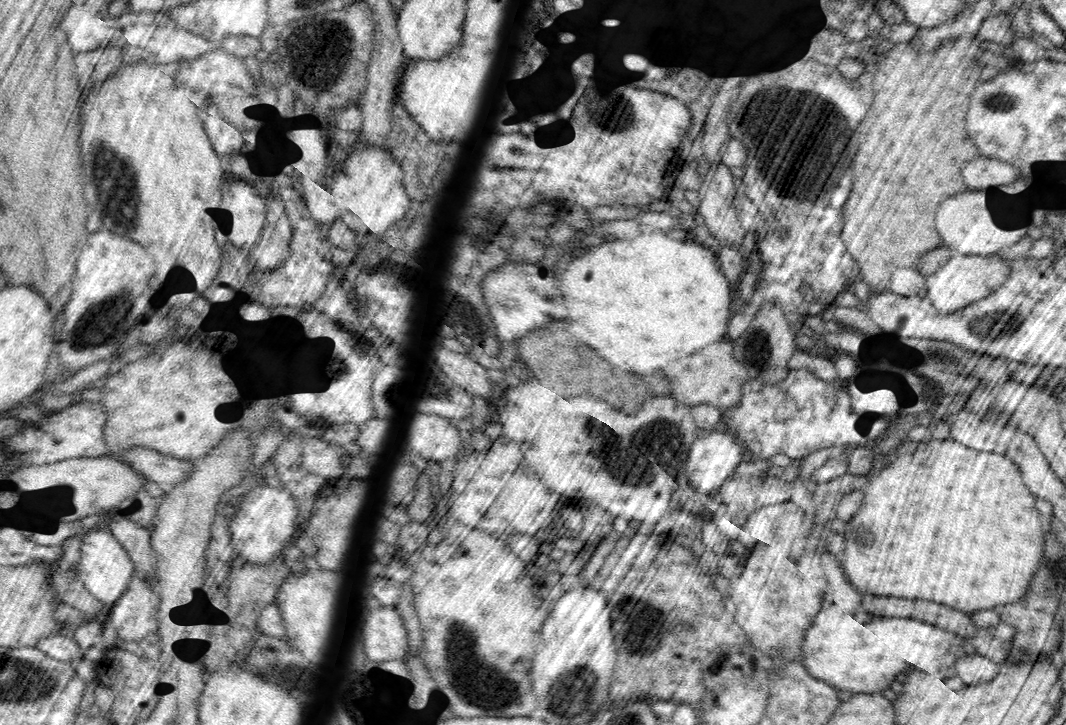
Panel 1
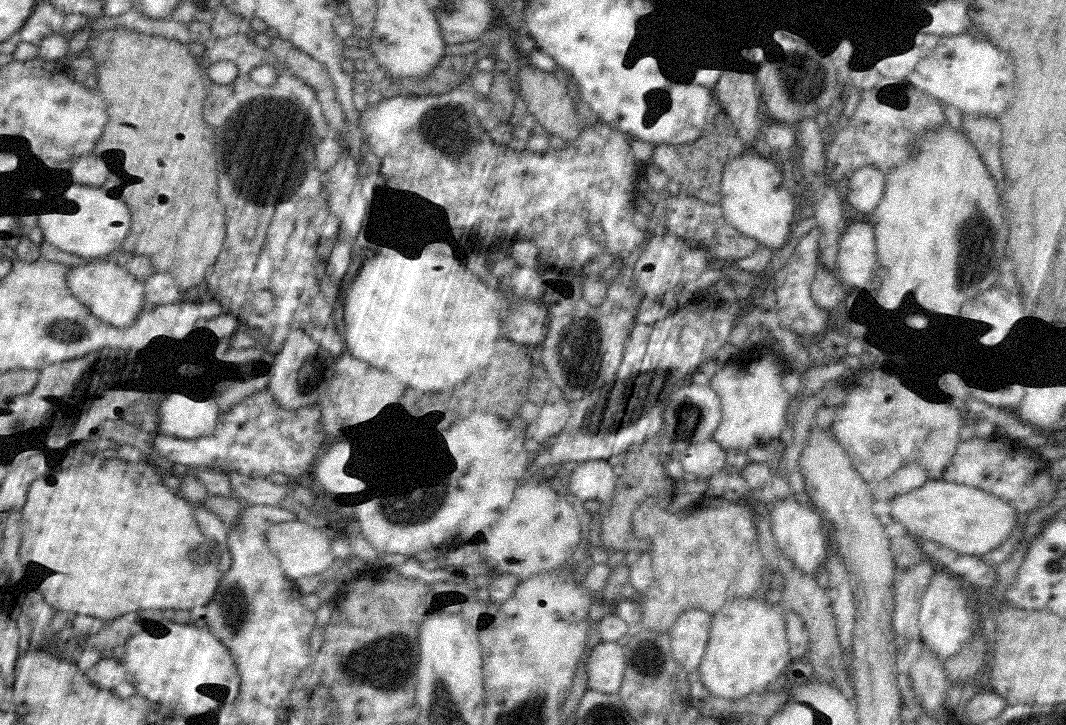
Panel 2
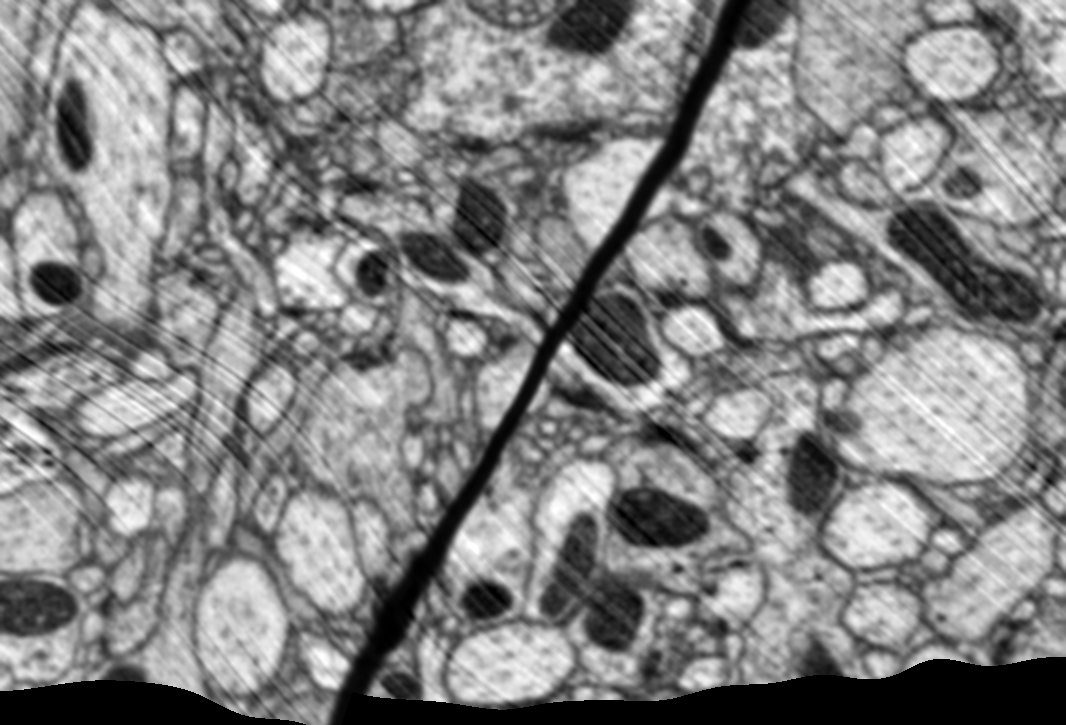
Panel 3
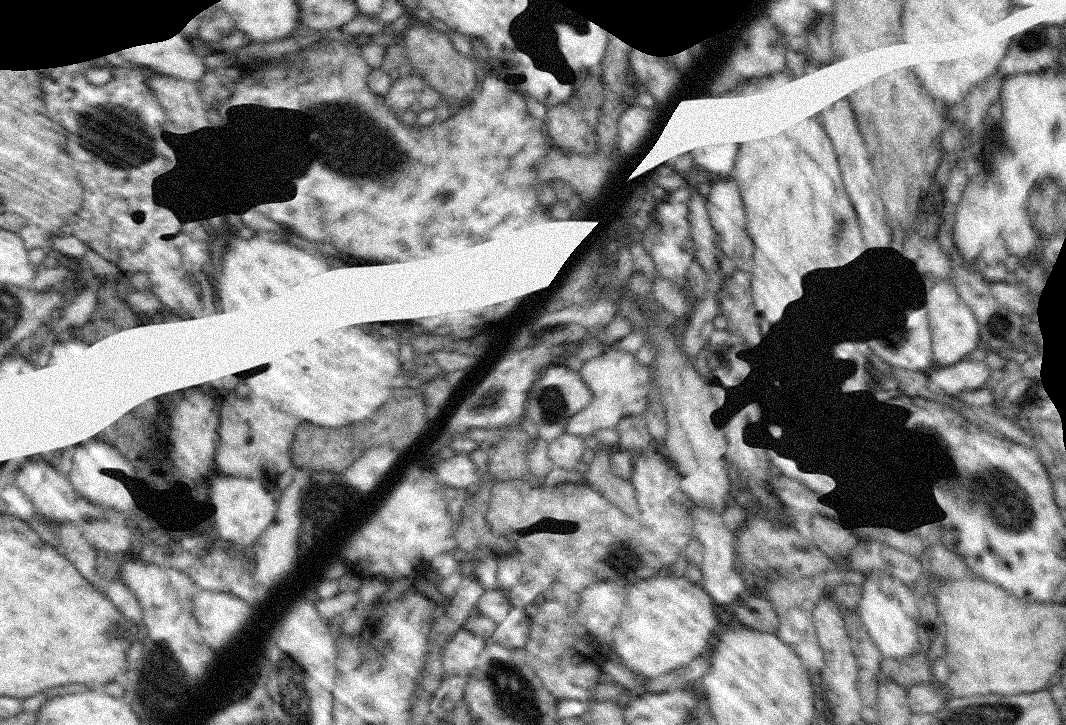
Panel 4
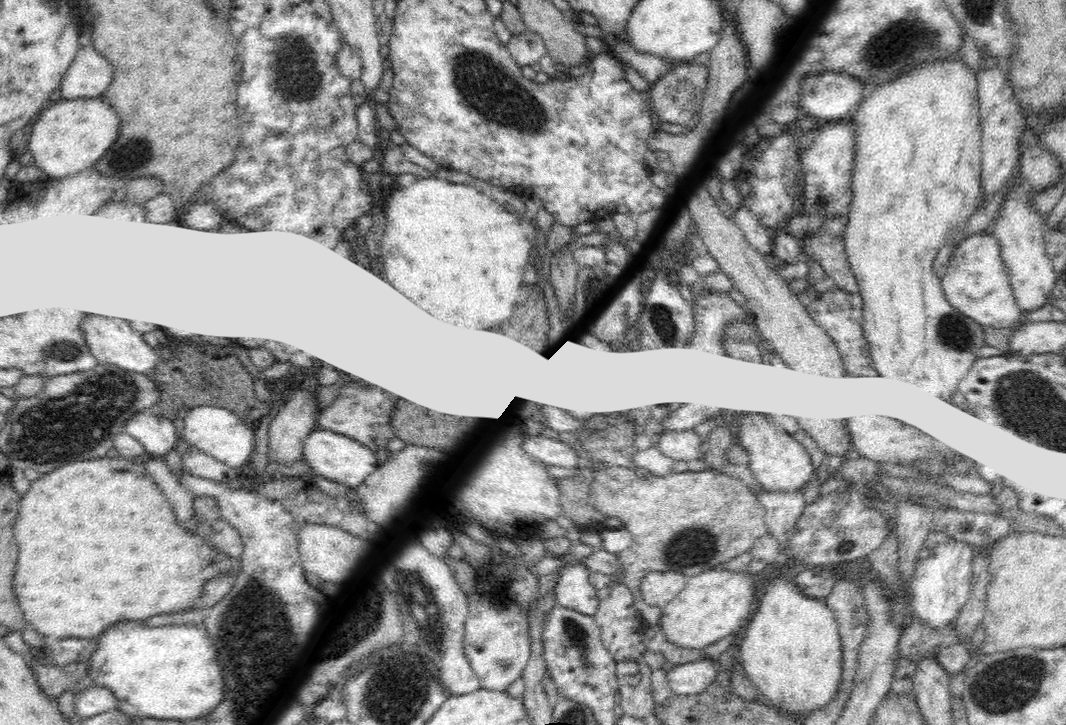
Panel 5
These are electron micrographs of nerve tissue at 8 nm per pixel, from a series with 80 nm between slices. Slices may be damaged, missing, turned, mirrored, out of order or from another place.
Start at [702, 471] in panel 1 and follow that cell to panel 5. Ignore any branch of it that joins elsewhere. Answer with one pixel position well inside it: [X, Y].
[335, 457]

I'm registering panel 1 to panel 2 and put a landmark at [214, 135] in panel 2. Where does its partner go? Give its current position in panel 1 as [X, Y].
[856, 132]

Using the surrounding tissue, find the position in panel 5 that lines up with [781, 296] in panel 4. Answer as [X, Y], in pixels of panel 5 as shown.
[877, 236]

